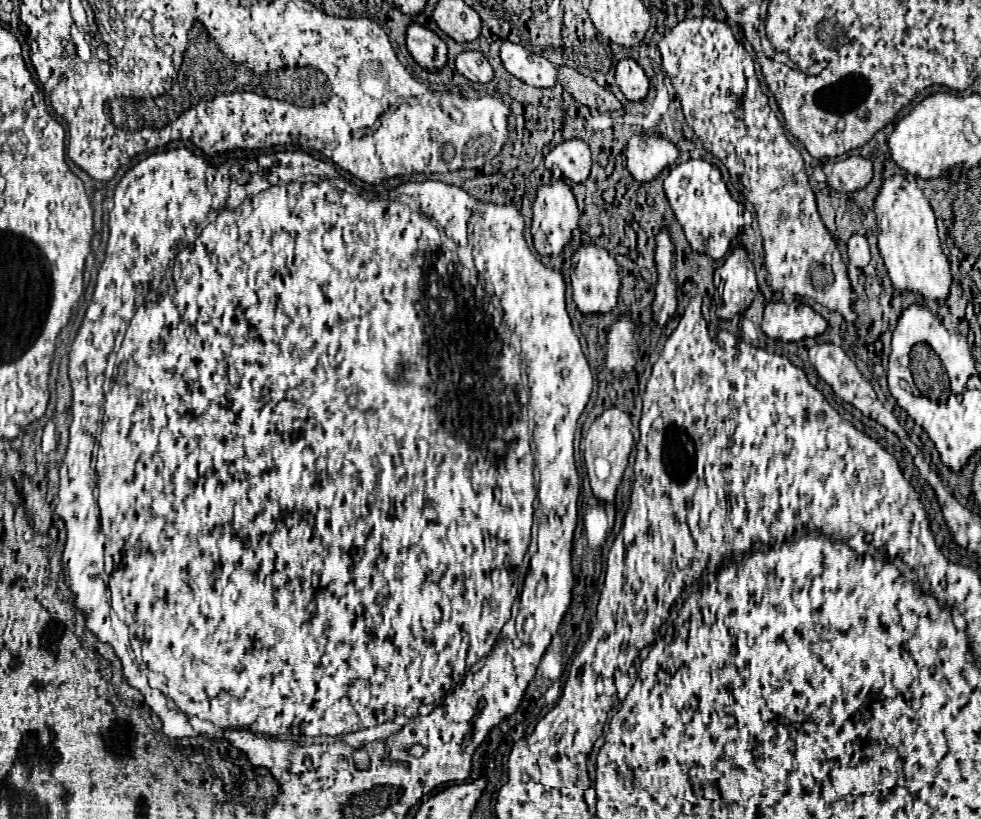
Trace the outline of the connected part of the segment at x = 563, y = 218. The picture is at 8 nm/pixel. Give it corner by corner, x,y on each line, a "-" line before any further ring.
552,182
542,186
538,190
532,210
534,210
534,218
532,218
534,248
538,250
540,256
560,256
564,246
572,240
572,232
578,228
578,220
580,220
576,198
570,186
564,182

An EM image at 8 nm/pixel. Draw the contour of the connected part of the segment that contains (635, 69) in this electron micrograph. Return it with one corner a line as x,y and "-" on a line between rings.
624,58
618,62
616,84
620,86
622,94
632,102
642,100
648,94
648,78
632,58

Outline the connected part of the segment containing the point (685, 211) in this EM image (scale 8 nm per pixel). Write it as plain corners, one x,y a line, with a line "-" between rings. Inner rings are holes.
688,160
672,168
664,180
664,192
690,246
714,260
722,258
728,252
732,238
752,224
752,214
740,202
732,200
719,169
706,160

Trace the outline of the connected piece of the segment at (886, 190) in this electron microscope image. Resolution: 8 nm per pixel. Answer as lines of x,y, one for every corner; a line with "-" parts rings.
892,176
876,196
878,248
896,290
908,290
944,304
950,294
952,274
936,232
936,218
930,202
924,198
916,180
910,176

